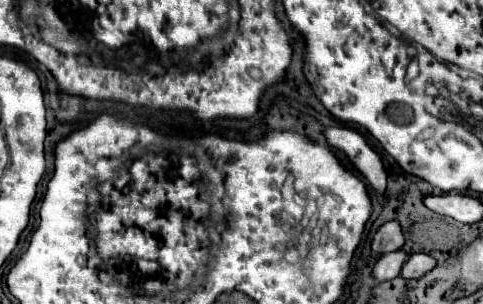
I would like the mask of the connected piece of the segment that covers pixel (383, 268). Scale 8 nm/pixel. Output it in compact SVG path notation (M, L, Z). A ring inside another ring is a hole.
M397 250L397 252L385 254L385 256L375 264L375 270L373 270L375 278L377 278L379 282L397 278L399 272L401 272L401 268L403 268L403 264L407 262L407 256L409 256L409 252L405 252L405 250Z

